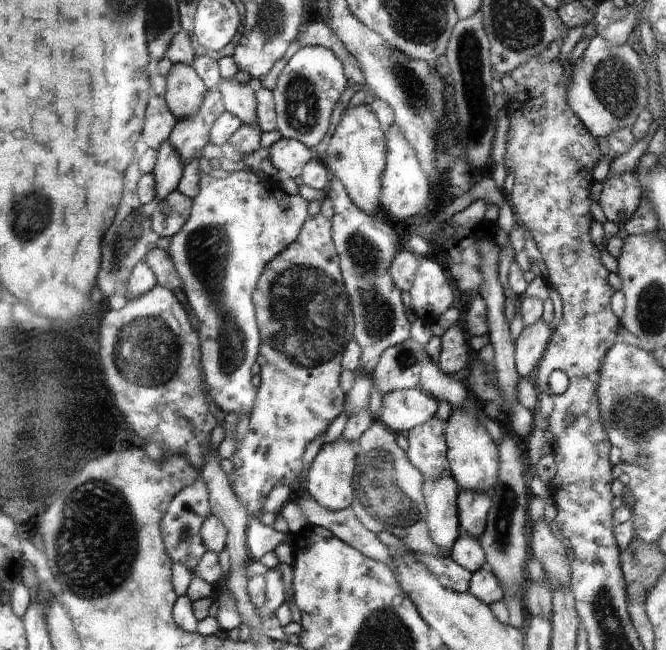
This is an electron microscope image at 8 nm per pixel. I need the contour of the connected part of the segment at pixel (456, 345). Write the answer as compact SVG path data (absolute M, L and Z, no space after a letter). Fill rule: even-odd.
M452 324L441 336L439 369L447 375L458 374L468 364L468 342L460 326Z

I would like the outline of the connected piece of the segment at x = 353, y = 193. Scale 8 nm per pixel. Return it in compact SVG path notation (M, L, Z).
M368 104L346 108L337 124L334 134L328 140L328 147L322 158L330 177L338 177L345 185L353 203L362 211L380 210L382 176L386 162L386 140L377 116Z

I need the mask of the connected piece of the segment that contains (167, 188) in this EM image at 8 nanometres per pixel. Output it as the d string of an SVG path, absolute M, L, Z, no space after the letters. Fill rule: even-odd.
M172 140L164 142L159 152L159 163L154 173L158 180L158 199L162 200L179 188L187 166Z

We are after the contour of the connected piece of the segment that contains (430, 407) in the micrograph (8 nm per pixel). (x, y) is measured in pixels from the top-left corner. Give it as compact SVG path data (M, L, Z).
M419 387L394 390L383 396L382 408L377 413L376 420L398 435L420 426L436 410L437 399Z

